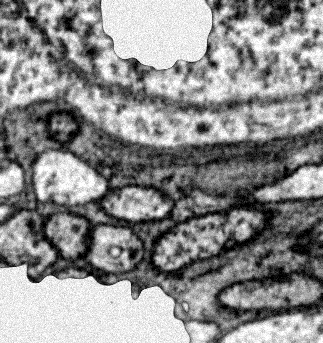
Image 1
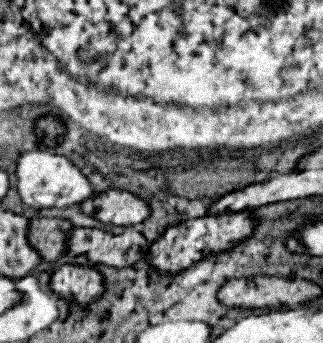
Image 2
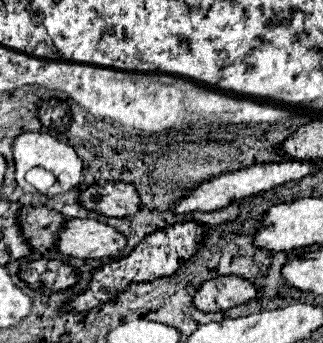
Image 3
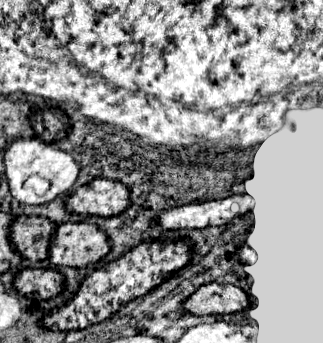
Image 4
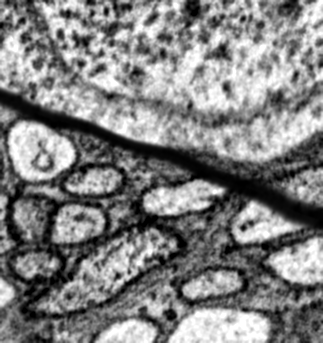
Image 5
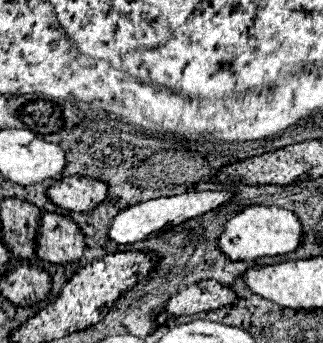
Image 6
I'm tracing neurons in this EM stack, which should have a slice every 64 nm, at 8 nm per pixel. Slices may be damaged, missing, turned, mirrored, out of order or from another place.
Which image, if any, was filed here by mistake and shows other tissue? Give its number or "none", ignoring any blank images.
none

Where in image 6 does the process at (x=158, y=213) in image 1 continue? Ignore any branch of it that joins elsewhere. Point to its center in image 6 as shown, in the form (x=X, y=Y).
(x=75, y=194)

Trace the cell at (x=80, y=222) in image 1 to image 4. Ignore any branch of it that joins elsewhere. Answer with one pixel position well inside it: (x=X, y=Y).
(x=31, y=236)

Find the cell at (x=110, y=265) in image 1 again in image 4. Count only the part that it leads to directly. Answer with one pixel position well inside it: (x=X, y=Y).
(x=75, y=245)

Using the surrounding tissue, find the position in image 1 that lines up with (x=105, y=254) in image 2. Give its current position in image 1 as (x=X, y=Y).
(x=95, y=258)

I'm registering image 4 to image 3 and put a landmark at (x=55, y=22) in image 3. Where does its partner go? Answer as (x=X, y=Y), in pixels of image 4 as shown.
(x=53, y=15)

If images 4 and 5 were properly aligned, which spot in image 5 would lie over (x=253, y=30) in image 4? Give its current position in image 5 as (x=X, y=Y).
(x=252, y=37)

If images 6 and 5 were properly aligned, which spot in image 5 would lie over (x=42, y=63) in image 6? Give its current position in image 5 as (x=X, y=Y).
(x=34, y=82)

